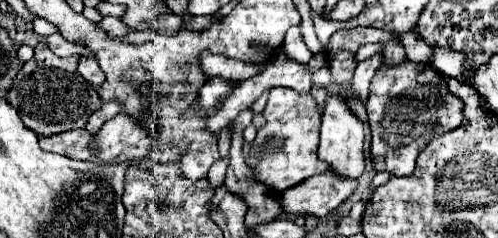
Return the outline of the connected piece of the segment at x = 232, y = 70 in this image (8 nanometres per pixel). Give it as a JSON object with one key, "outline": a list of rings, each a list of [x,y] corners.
{"outline":[[[207,51],[199,59],[199,65],[207,77],[227,77],[235,81],[247,81],[265,71],[265,65],[247,65],[243,61],[235,61],[223,55],[213,55]]]}

